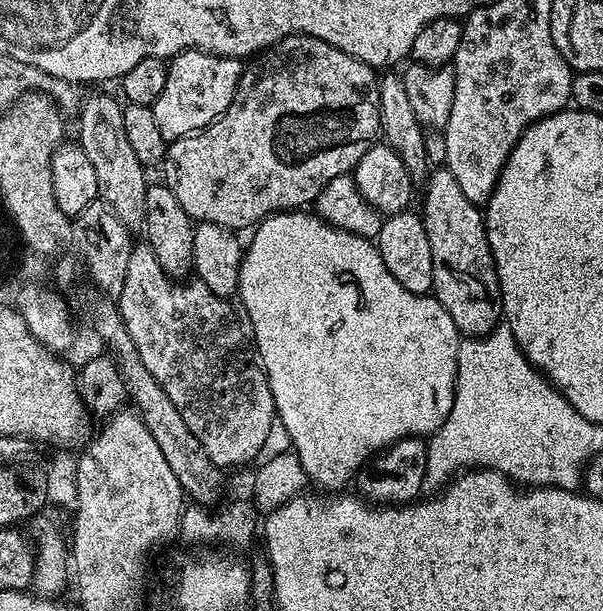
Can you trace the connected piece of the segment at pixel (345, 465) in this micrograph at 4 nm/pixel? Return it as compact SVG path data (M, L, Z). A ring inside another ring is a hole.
M314 212L272 213L270 217L263 218L258 225L254 226L251 235L251 242L246 242L243 251L243 262L239 264L237 301L243 304L243 309L247 312L246 324L253 338L253 349L257 354L257 360L263 366L263 371L267 374L267 382L273 391L275 412L289 431L291 449L299 457L308 482L312 486L315 484L327 489L323 491L342 490L339 488L347 480L348 484L358 474L362 465L367 464L376 453L383 452L388 445L394 445L403 437L426 438L437 432L441 423L449 419L449 411L453 411L457 351L461 340L459 328L453 323L453 319L449 319L449 311L441 307L439 300L433 295L405 291L405 287L401 287L401 283L397 283L397 279L389 275L389 267L385 267L385 259L381 259L379 246L374 240L358 237L349 231L341 231Z

